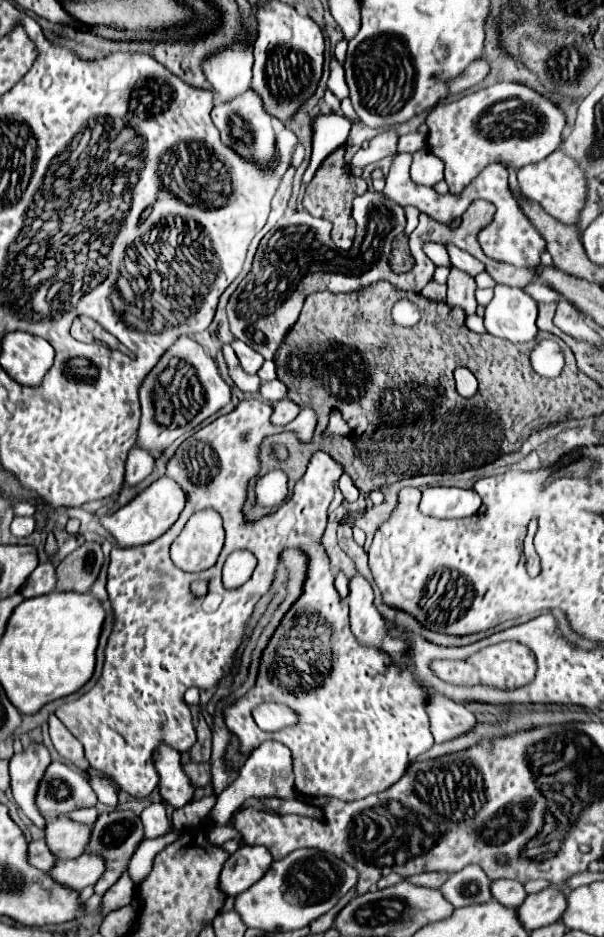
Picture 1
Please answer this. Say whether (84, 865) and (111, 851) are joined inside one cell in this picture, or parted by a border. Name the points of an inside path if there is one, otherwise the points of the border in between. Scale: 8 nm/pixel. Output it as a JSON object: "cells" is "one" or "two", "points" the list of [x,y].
{"cells":"two","points":[[86,851],[103,857],[104,865],[106,866],[103,876],[94,883],[94,886]]}

